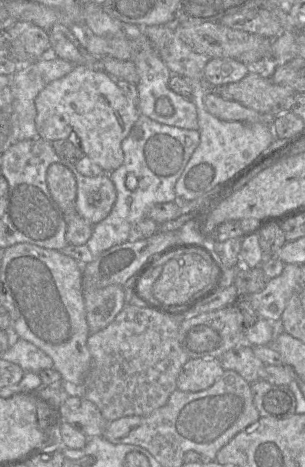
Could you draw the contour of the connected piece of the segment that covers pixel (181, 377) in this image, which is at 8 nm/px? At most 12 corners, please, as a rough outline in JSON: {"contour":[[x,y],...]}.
{"contour":[[219,358],[189,359],[177,389],[211,387],[225,369]]}

